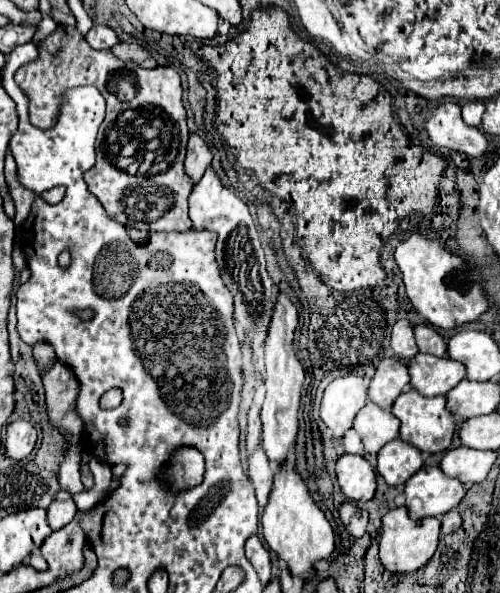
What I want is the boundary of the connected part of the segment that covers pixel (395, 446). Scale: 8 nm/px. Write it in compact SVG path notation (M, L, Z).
M393 439L377 455L377 471L387 485L403 485L411 475L415 475L423 465L421 451L413 445Z

